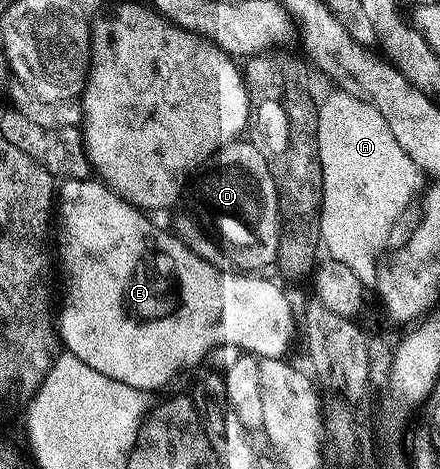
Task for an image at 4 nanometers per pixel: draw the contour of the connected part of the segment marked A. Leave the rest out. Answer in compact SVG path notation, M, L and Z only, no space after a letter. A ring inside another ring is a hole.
M339 90L333 96L321 99L316 114L316 145L322 166L322 198L320 199L320 239L322 248L331 259L337 260L365 282L375 281L378 275L376 259L385 250L395 220L418 196L416 183L422 176L421 169L406 154L391 133L386 118L365 101Z

